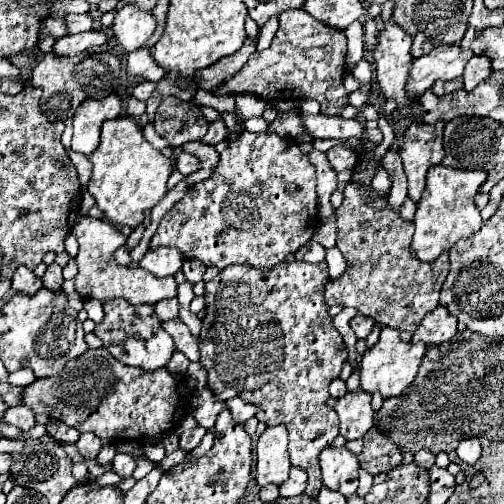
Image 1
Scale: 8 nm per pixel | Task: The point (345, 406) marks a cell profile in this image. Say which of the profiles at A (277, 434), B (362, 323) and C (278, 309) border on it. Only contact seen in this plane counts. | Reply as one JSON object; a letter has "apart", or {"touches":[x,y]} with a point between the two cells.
{"A":"apart","B":"apart","C":{"touches":[338,419]}}

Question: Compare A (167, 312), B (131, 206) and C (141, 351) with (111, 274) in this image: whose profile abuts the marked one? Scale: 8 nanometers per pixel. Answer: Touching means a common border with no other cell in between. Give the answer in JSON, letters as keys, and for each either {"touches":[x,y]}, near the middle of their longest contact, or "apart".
{"A":{"touches":[165,299]},"B":{"touches":[111,223]},"C":{"touches":[129,301]}}

